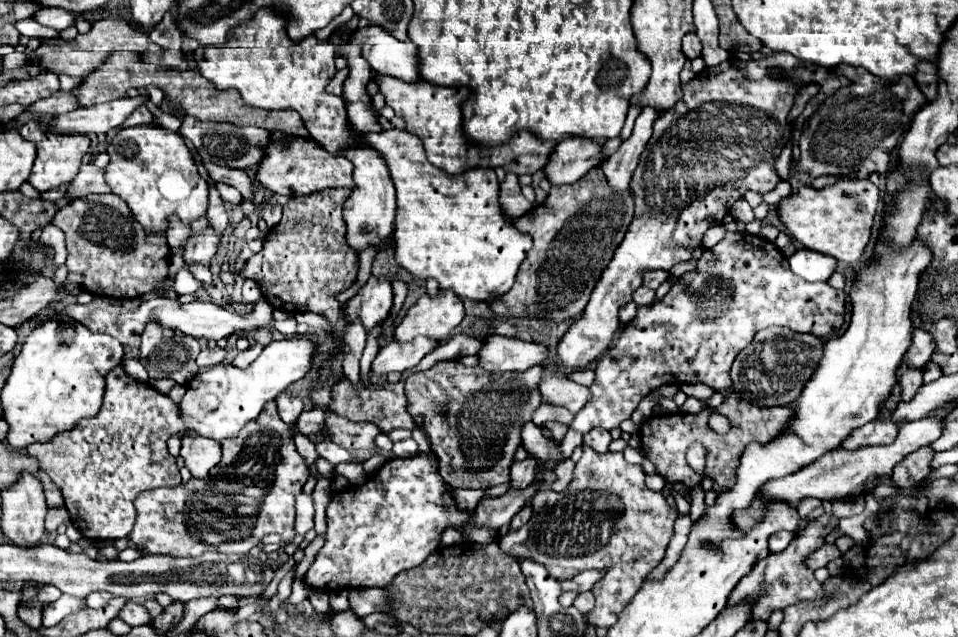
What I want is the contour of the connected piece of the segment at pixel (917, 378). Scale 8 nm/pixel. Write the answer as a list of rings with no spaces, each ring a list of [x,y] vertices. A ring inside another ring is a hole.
[[[906,365],[898,367],[898,383],[902,387],[902,401],[912,401],[916,391],[922,387],[922,371],[920,369],[908,369]]]

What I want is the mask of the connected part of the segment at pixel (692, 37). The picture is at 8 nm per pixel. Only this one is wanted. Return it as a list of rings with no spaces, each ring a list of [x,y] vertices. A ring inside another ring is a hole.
[[[692,31],[688,33],[684,39],[682,39],[682,51],[688,59],[696,59],[700,57],[700,51],[702,51],[702,41],[698,39],[698,35]]]

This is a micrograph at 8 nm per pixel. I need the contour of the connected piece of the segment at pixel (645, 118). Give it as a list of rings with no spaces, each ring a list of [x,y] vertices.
[[[644,107],[634,123],[630,139],[624,141],[620,145],[620,149],[602,163],[602,171],[608,179],[610,189],[614,189],[614,193],[628,191],[630,177],[638,165],[638,157],[640,157],[642,149],[646,147],[646,143],[652,135],[652,123],[656,117],[658,117],[658,113],[652,107],[650,109]]]

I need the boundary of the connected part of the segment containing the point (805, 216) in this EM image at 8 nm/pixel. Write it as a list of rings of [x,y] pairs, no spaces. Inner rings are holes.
[[[838,181],[826,189],[800,187],[794,197],[780,201],[778,217],[788,227],[790,235],[806,249],[830,255],[842,263],[858,263],[870,243],[874,215],[880,203],[880,189],[870,181]]]

